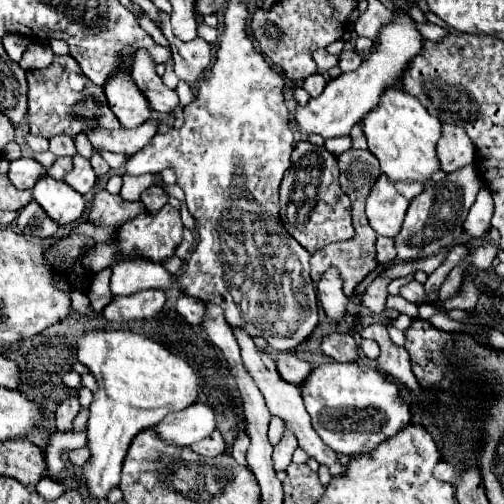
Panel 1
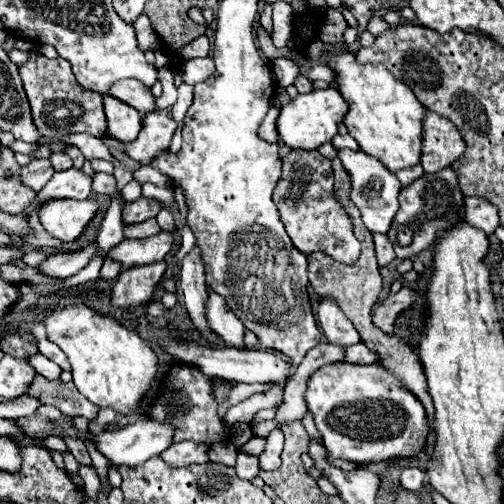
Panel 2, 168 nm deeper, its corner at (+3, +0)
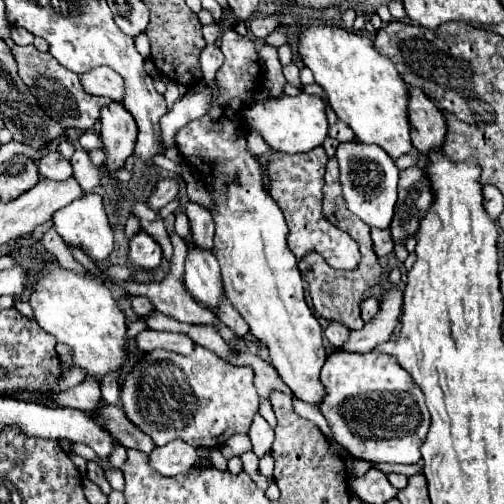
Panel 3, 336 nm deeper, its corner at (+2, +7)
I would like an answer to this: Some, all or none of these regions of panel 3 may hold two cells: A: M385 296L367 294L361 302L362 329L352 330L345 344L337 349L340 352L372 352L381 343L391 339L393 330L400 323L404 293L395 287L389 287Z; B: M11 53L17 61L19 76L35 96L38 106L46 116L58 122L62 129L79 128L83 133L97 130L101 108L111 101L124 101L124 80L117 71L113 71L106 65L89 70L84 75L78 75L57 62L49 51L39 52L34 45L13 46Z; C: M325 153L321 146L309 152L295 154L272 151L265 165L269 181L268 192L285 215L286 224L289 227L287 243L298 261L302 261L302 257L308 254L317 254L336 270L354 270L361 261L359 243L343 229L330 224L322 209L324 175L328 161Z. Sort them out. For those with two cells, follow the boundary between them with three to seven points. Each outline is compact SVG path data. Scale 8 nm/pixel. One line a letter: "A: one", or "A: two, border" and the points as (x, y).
A: two, border (380, 296), (379, 310), (364, 323)
B: two, border (80, 75), (81, 86), (86, 91), (95, 95), (105, 95), (111, 100)
C: one

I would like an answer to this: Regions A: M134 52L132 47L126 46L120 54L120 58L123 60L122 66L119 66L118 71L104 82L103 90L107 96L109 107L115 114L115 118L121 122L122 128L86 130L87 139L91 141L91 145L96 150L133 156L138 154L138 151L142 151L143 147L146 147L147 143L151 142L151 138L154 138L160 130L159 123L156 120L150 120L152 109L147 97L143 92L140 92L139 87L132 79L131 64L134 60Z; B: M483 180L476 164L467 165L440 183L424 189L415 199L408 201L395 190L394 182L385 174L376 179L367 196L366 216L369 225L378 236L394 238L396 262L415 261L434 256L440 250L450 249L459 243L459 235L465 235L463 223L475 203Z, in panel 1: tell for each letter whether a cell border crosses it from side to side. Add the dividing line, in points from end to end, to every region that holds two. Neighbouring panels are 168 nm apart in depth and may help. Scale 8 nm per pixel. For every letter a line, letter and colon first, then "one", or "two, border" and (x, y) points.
A: two, border (149, 120), (130, 129), (122, 128)
B: two, border (410, 201), (405, 210), (402, 224), (394, 238)

